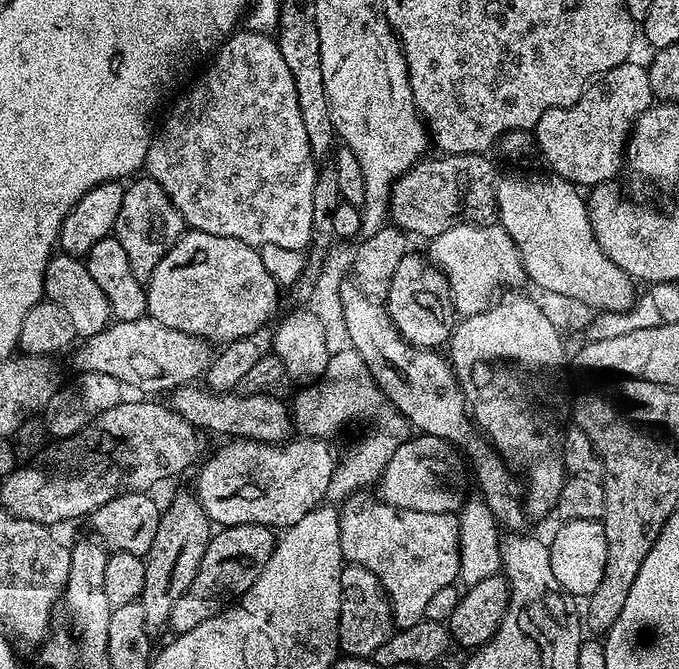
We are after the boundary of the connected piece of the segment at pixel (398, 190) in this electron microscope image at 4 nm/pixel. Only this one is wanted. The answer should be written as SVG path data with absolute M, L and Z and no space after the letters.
M471 152L457 156L441 155L440 160L421 159L409 172L402 174L392 186L388 196L388 216L395 227L411 234L413 237L431 238L442 234L448 228L459 224L487 224L496 216L496 181L498 171L488 161L487 155Z

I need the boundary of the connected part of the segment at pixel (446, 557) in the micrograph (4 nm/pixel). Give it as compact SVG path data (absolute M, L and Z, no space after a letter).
M360 498L345 503L340 512L340 545L344 559L350 564L366 566L366 570L374 574L376 584L384 587L384 592L392 603L390 616L397 629L414 626L424 619L424 611L432 595L437 590L442 590L442 586L457 583L460 574L460 521L451 512L426 514L391 508L375 499L358 499Z

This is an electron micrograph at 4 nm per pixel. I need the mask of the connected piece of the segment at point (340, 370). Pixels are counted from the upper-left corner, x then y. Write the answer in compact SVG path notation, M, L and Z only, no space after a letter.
M352 347L329 355L326 370L319 379L301 388L304 389L293 395L295 398L294 402L291 401L290 411L295 429L305 437L329 439L354 420L374 418L372 430L337 461L324 495L324 500L331 505L345 503L360 488L375 485L379 481L394 452L410 438L411 425L385 398L384 392L374 382L366 362L362 361L362 356Z

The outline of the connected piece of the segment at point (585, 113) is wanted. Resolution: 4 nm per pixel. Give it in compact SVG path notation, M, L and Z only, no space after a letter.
M625 62L614 66L609 72L605 72L599 80L593 80L592 84L569 108L555 108L546 110L542 118L536 123L534 129L534 144L544 155L544 160L549 169L563 180L568 180L577 186L595 186L615 181L616 175L626 164L625 156L628 147L628 138L632 134L632 127L646 109L651 108L654 97L650 90L650 78L647 67L643 63L632 64Z

